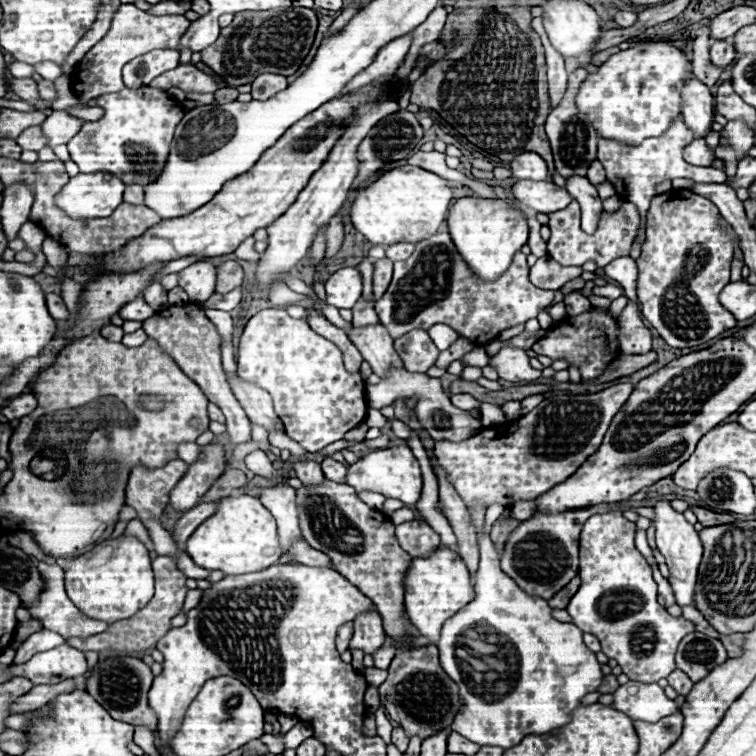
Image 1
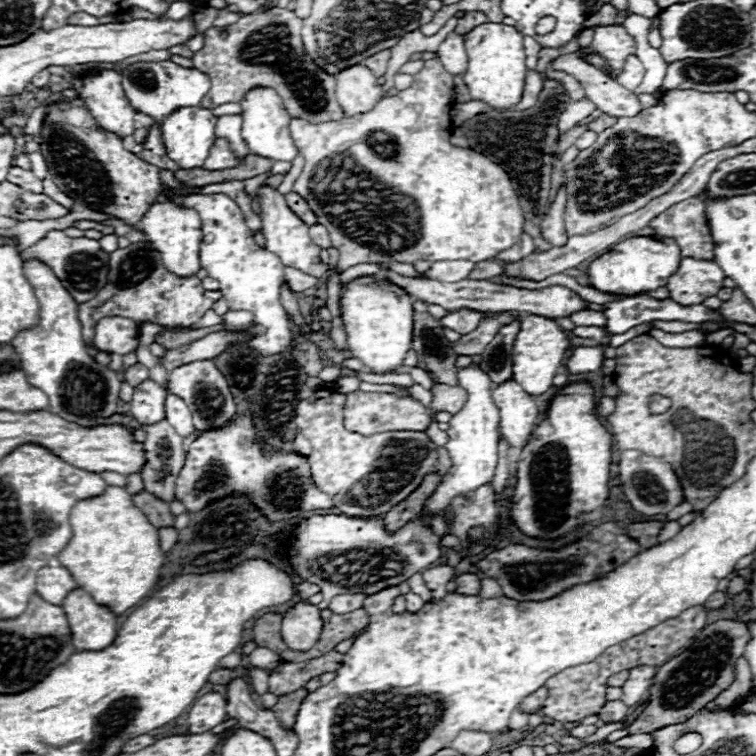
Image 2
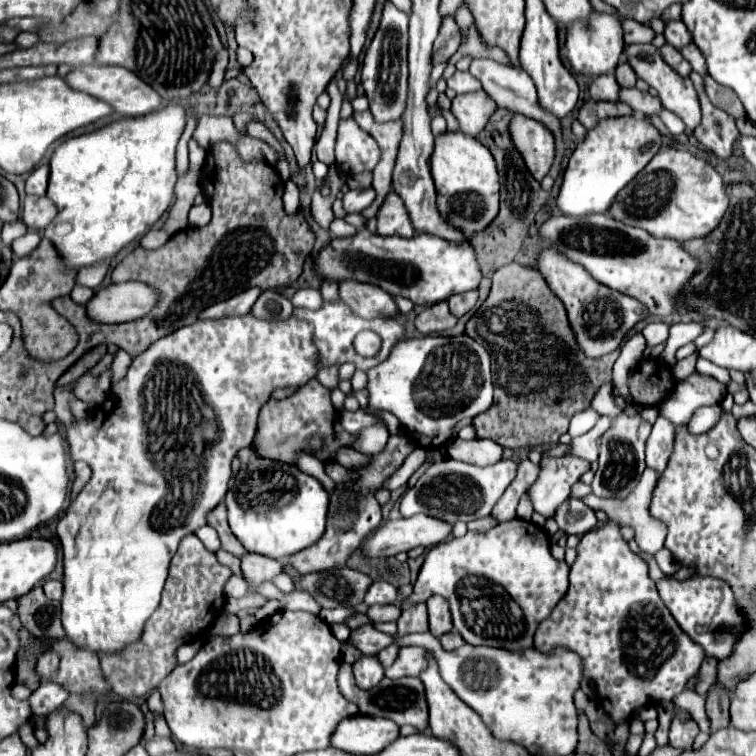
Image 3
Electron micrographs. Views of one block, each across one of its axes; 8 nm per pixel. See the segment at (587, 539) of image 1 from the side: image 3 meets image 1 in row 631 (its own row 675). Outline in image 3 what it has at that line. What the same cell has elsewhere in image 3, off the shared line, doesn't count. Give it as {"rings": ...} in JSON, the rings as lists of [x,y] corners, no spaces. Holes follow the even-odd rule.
{"rings":[[[608,520],[586,532],[578,544],[578,558],[570,568],[568,596],[560,600],[556,610],[536,630],[536,650],[550,654],[554,648],[568,648],[582,660],[582,676],[596,684],[598,702],[614,720],[614,726],[628,722],[638,706],[672,700],[680,694],[688,680],[698,672],[704,654],[674,622],[668,608],[660,602],[656,584],[648,576],[648,564],[628,548],[628,542],[620,534],[622,524]]]}

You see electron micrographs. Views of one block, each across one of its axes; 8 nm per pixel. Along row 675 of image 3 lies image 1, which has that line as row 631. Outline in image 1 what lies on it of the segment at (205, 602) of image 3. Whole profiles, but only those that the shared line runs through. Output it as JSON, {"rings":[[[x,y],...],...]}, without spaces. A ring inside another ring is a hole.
{"rings":[[[156,556],[152,560],[152,568],[154,568],[154,578],[156,578],[156,594],[136,616],[132,616],[130,620],[118,620],[116,624],[108,626],[108,630],[104,630],[102,634],[90,636],[88,640],[70,640],[68,644],[74,648],[80,648],[84,652],[94,650],[104,658],[134,656],[134,654],[142,654],[142,652],[148,652],[150,648],[154,648],[166,636],[166,632],[172,628],[170,620],[182,610],[188,588],[186,588],[186,576],[176,566],[176,558]]]}

